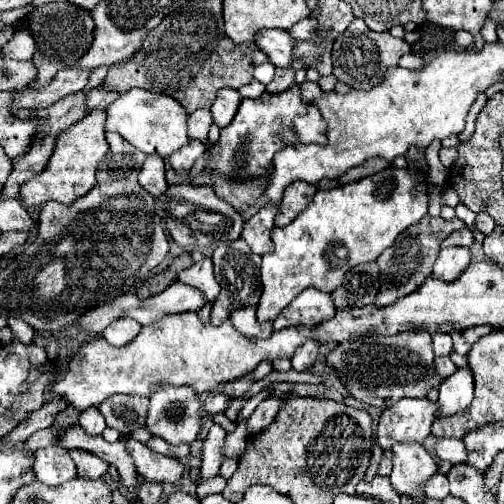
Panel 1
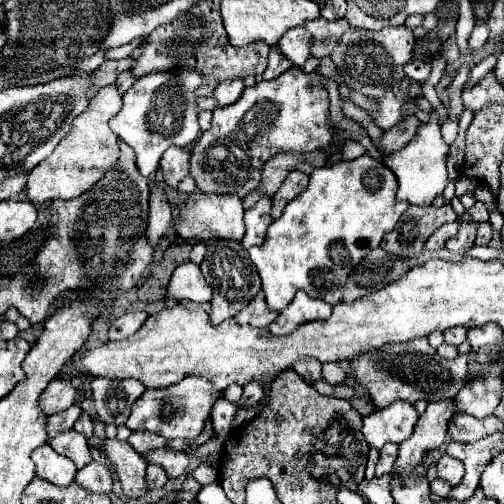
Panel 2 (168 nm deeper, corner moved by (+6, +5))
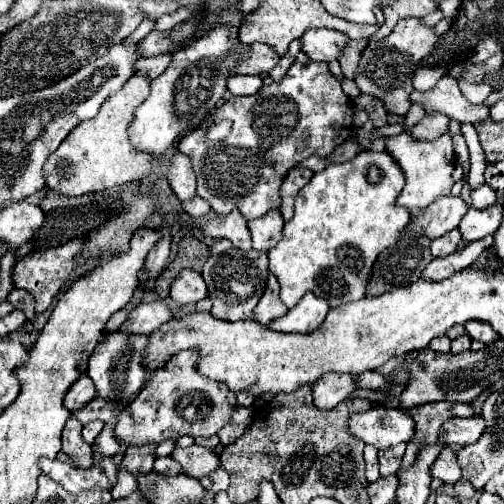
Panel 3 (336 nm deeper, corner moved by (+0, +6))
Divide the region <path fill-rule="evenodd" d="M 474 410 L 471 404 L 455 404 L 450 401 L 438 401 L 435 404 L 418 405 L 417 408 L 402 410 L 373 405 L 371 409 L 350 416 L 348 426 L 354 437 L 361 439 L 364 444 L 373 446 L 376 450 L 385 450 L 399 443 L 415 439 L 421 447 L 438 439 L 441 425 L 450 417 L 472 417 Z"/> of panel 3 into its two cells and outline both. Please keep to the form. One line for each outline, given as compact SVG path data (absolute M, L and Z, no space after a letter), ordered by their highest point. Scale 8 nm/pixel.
M438 401L435 404L418 405L417 408L405 409L412 416L416 432L414 439L425 446L438 439L441 425L450 417L472 417L471 404L455 404L450 401Z
M373 405L371 409L350 416L348 426L354 437L376 450L385 450L414 439L414 419L402 408Z

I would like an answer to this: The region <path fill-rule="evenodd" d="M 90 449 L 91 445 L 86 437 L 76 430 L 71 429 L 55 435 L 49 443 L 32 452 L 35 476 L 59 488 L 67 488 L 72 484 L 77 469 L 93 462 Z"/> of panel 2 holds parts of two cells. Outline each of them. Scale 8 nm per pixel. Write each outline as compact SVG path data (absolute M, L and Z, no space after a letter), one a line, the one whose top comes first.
M71 429L55 435L49 443L57 454L63 454L64 457L70 459L77 469L86 467L93 462L90 453L91 445L86 437L76 430Z
M50 443L36 448L32 452L31 459L35 464L35 476L47 480L59 488L67 488L69 484L72 484L77 466L63 454L57 454Z

